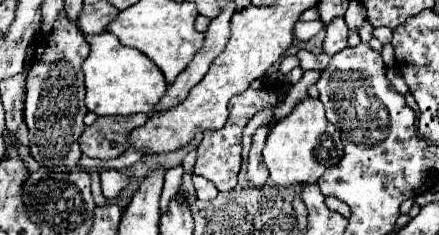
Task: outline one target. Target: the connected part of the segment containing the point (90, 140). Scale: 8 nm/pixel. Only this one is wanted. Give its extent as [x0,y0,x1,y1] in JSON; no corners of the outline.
[79,113,149,159]

